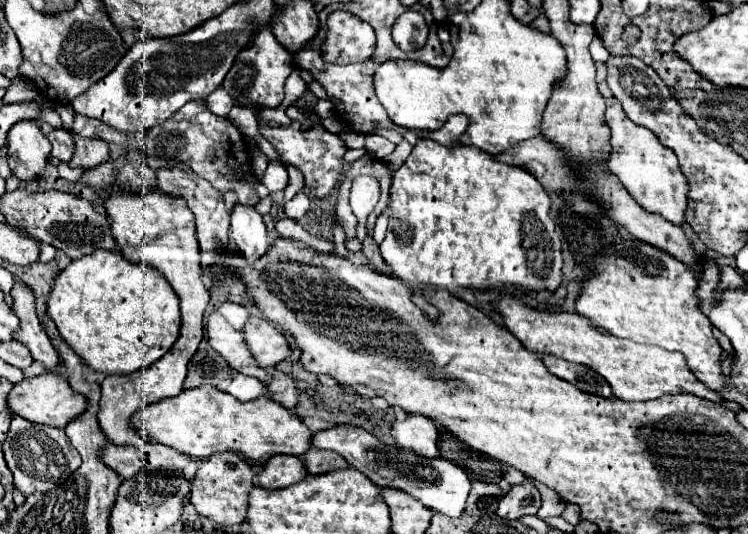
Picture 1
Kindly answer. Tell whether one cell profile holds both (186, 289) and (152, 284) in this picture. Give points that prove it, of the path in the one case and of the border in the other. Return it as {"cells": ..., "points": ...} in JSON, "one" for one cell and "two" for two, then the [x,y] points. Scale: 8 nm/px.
{"cells":"two","points":[[181,316],[178,295],[174,292],[172,286],[168,284],[166,278],[161,277],[158,270],[153,269],[151,266],[135,263]]}

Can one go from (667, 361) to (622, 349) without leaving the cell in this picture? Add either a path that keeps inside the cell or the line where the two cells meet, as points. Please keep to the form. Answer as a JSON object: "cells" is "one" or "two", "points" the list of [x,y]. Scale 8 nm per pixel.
{"cells":"one","points":[[642,359]]}

